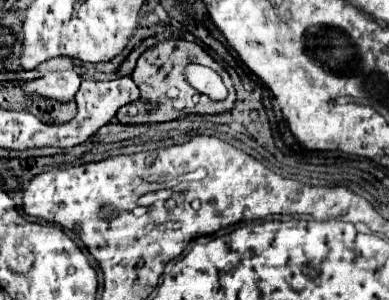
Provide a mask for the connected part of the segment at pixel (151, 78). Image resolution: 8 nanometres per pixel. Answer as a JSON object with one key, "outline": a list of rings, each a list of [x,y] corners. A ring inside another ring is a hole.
{"outline":[[[164,39],[160,43],[156,43],[154,47],[146,49],[138,61],[136,67],[132,71],[132,79],[136,81],[138,89],[140,89],[140,99],[124,105],[118,109],[116,117],[120,123],[158,123],[158,121],[170,121],[170,119],[178,119],[190,113],[222,113],[234,107],[236,95],[234,95],[234,87],[232,87],[232,79],[224,69],[218,69],[218,75],[222,77],[226,89],[228,89],[228,97],[224,101],[212,101],[210,97],[204,97],[202,93],[198,93],[196,89],[192,89],[184,75],[182,69],[188,63],[200,63],[200,65],[208,65],[212,67],[214,59],[196,43],[190,43],[186,39]],[[156,103],[158,109],[148,111],[148,105]]]}

